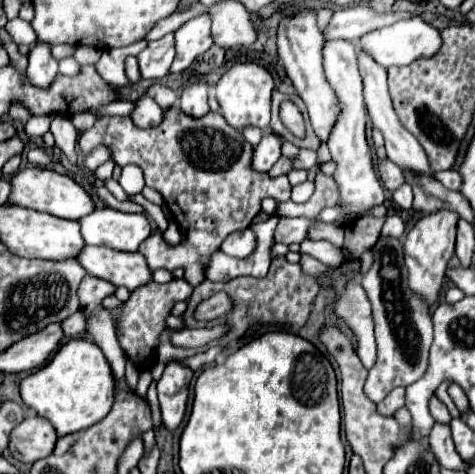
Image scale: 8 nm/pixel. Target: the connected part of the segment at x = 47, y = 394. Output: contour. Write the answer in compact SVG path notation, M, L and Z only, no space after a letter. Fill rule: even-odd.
M85 339L67 341L63 347L57 349L53 359L45 367L41 367L37 373L21 379L21 383L19 383L23 403L27 407L31 407L39 417L47 419L57 429L59 437L81 431L81 429L101 421L101 417L105 417L105 413L109 413L109 409L113 405L113 389L115 389L115 381L113 381L105 355L101 353L101 349L95 343L85 341Z

